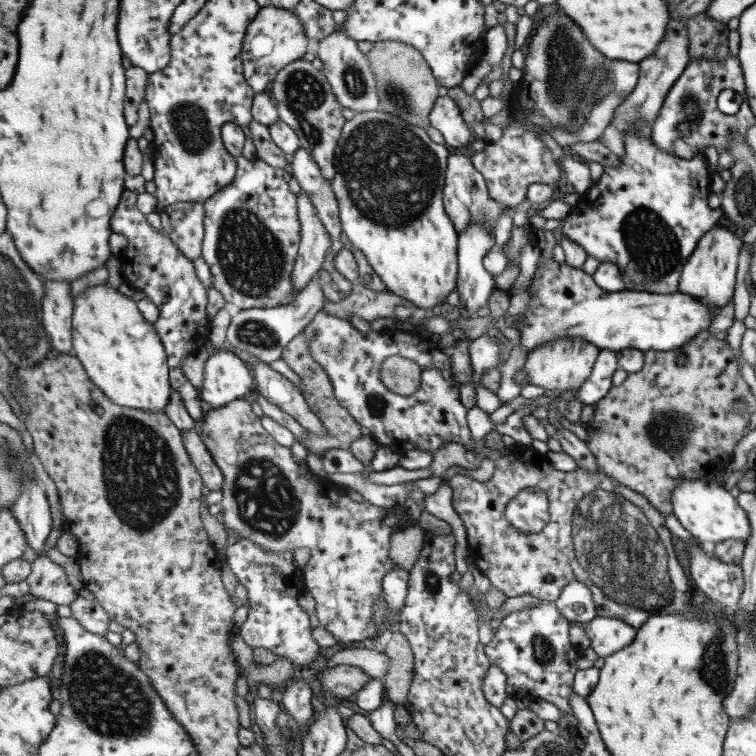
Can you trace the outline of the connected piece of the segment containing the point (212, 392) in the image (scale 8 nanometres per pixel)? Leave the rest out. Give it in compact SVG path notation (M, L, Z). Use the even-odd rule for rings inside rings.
M218 350L213 352L205 367L201 398L208 408L218 409L249 394L255 380L251 364L238 354Z

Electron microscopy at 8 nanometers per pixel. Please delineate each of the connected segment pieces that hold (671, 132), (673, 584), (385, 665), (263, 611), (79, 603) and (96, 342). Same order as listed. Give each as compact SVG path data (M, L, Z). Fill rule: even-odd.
M727 56L721 61L717 59L693 59L687 69L683 71L681 78L670 89L663 109L657 119L653 122L651 128L653 130L653 139L656 144L673 154L673 142L679 140L684 141L691 146L693 152L699 152L707 146L713 146L720 151L726 144L729 133L737 131L737 133L745 134L749 126L754 125L754 117L750 112L749 106L745 102L744 79L742 78L742 70L739 66L737 57ZM722 90L731 90L739 94L743 98L740 109L736 114L721 114L716 108L716 98Z
M519 444L506 448L494 466L493 476L484 482L459 474L449 480L454 490L453 506L467 528L469 556L493 587L507 597L530 595L541 601L556 602L565 586L578 581L591 590L598 616L625 620L637 630L655 615L683 613L690 618L699 613L699 609L689 606L691 581L677 560L665 518L644 494L609 477L601 469L587 471L577 466L574 471L556 471L545 453ZM530 487L543 490L549 496L552 520L540 533L527 536L512 526L506 512L509 501Z
M369 645L363 648L347 648L337 650L326 661L327 668L331 666L351 665L361 668L365 673L369 673L371 678L378 679L380 676L386 676L390 670L391 657L383 651L377 651Z
M239 539L228 545L224 561L247 590L248 618L239 629L243 640L255 648L269 648L278 656L289 658L297 666L313 664L321 645L315 642L309 611L299 606L299 598L306 592L305 569L295 564L293 551L271 552L249 539Z
M79 597L69 605L73 617L92 634L107 636L112 619L107 610L94 598Z
M104 285L87 287L74 298L73 344L74 354L81 359L85 371L118 405L145 411L167 412L173 398L171 371L168 354L154 323L143 318L143 313L132 297L125 296L115 288Z

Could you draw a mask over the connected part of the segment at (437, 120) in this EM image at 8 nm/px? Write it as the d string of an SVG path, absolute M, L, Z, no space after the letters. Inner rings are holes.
M449 95L438 98L431 115L432 126L443 135L445 143L453 148L473 141L471 125L464 120L461 108Z

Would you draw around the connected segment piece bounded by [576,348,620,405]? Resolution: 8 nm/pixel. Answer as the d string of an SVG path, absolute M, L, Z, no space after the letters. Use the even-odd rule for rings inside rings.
M601 349L589 380L579 386L579 390L576 390L576 396L583 405L596 404L609 394L613 387L613 374L620 368L618 358L617 351Z

